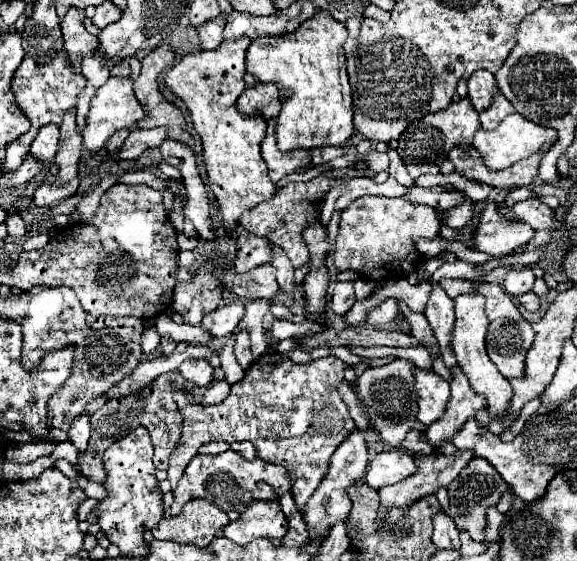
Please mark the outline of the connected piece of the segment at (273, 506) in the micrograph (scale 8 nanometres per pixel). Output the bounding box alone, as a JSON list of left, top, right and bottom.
[224,501,288,545]

